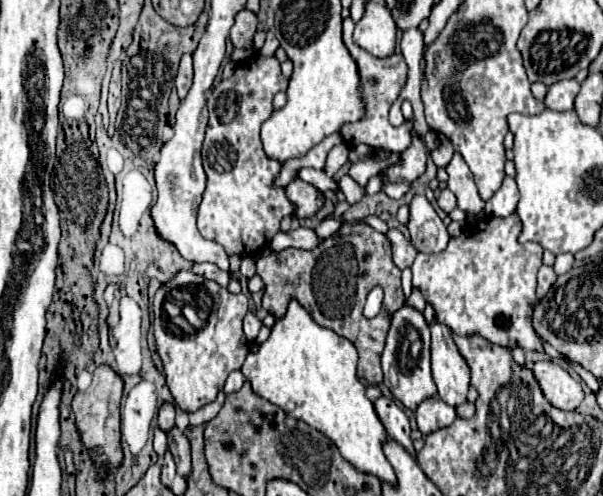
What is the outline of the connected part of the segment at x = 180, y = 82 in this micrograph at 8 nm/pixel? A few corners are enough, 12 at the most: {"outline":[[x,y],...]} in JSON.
{"outline":[[183,55],[175,87],[181,99],[193,81],[191,55]]}

